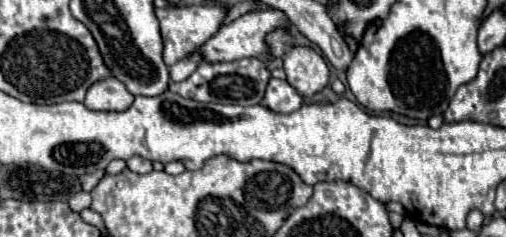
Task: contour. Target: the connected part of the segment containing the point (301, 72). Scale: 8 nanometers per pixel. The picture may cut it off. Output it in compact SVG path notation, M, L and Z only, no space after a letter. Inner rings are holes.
M291 47L283 57L287 81L303 95L315 95L329 83L325 59L311 47Z

